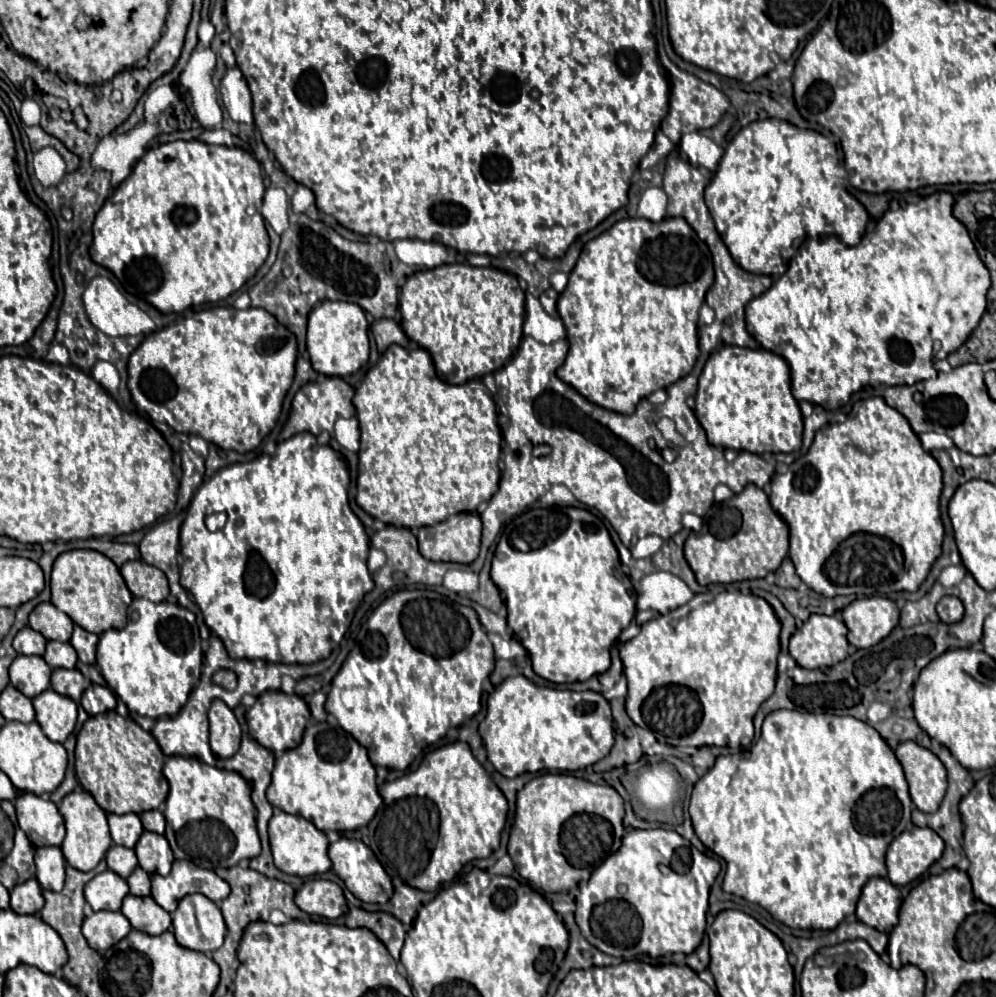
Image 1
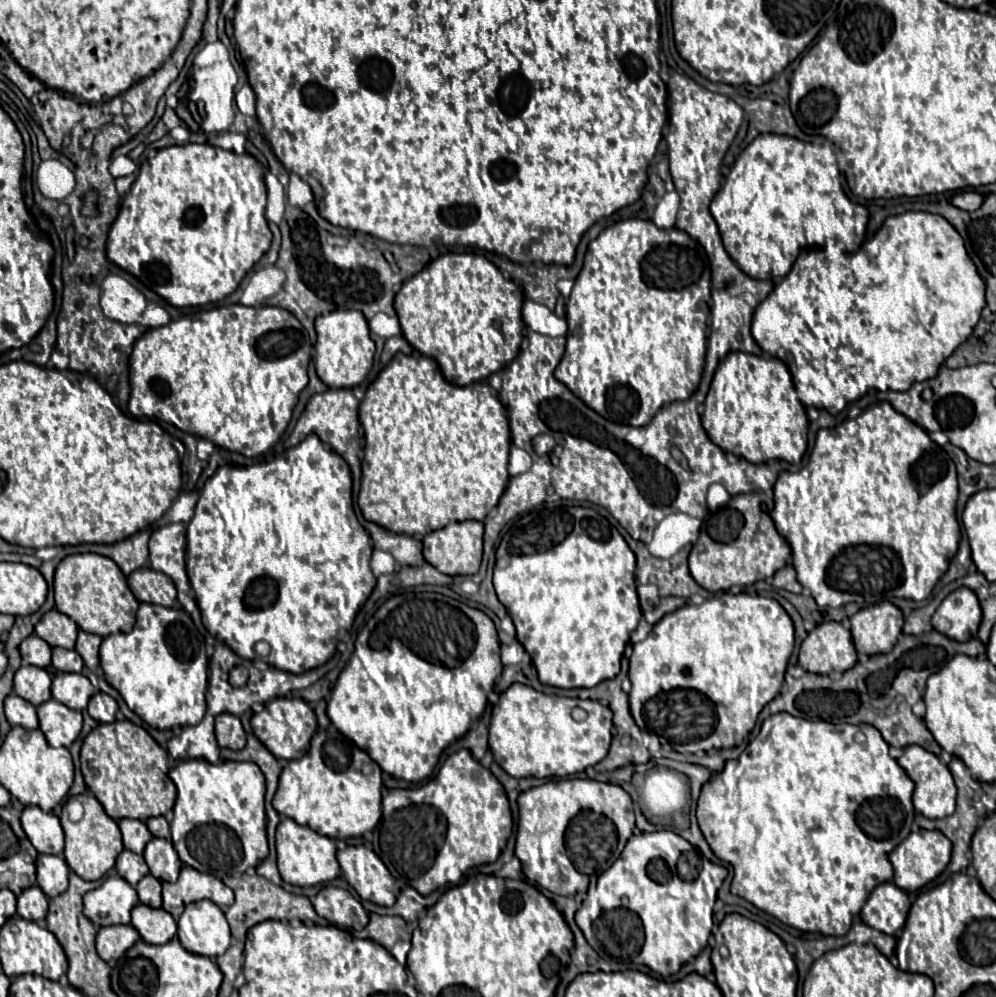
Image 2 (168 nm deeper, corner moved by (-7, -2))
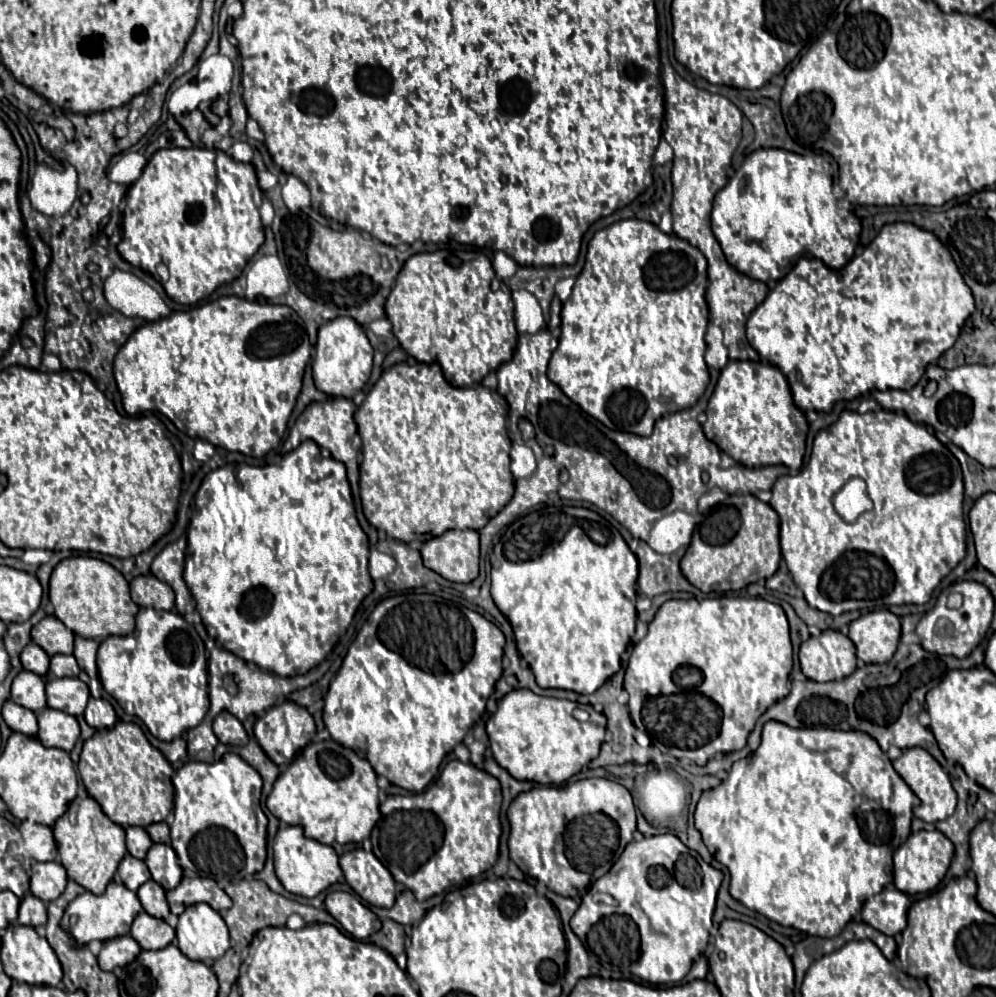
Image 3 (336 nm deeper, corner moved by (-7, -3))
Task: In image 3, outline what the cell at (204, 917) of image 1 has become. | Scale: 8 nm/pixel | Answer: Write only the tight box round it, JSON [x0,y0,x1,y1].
[175,904,231,960]

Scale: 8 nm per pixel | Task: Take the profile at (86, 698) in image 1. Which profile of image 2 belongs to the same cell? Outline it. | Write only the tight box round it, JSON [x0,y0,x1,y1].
[87,691,117,723]

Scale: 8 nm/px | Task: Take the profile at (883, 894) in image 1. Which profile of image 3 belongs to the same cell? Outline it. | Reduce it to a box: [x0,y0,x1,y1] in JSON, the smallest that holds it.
[863,888,909,936]

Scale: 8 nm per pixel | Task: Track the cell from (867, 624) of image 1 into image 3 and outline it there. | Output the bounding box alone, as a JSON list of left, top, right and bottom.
[849,610,901,664]

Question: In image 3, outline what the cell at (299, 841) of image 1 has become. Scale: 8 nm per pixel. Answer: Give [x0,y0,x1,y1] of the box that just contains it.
[273,824,341,898]

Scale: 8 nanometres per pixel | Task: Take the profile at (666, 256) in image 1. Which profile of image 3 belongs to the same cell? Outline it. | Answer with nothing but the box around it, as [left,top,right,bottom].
[549,220,709,436]

